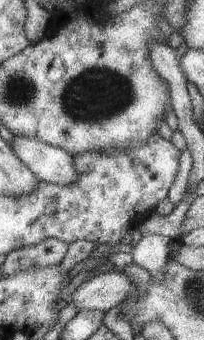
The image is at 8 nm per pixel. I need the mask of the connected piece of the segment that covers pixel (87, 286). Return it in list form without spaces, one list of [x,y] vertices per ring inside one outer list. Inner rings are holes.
[[[107,271],[81,283],[67,299],[80,310],[107,312],[134,293],[136,287],[121,271]]]

